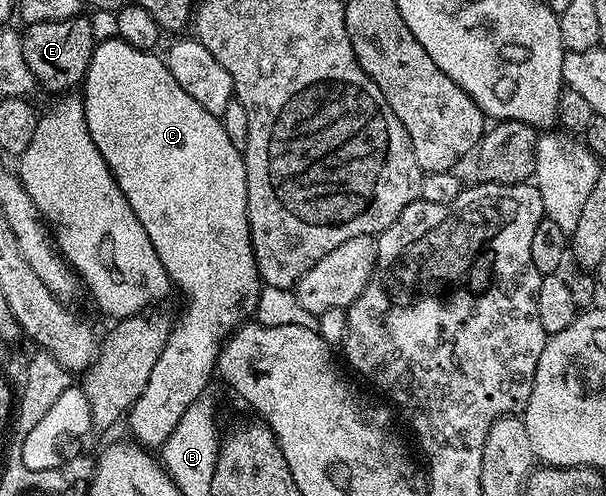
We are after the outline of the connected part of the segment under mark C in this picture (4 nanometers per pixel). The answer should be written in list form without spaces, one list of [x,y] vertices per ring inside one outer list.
[[[120,37],[112,39],[102,39],[93,48],[93,56],[89,62],[89,68],[83,80],[83,102],[85,105],[85,127],[91,133],[91,139],[99,149],[103,161],[111,169],[115,181],[119,185],[121,192],[127,197],[135,217],[147,229],[147,237],[151,237],[151,245],[155,245],[155,253],[159,253],[159,261],[163,261],[163,269],[169,274],[169,282],[174,288],[181,290],[181,295],[185,298],[185,308],[181,311],[181,316],[175,319],[169,332],[169,340],[159,353],[159,361],[155,361],[155,369],[151,369],[151,377],[143,389],[143,393],[133,402],[133,406],[127,412],[127,423],[129,419],[129,431],[134,440],[146,449],[159,449],[171,437],[175,425],[179,425],[179,417],[187,413],[187,409],[198,399],[206,394],[205,386],[209,383],[209,378],[215,375],[219,367],[221,349],[226,339],[242,326],[250,318],[251,313],[256,309],[260,293],[263,288],[261,276],[257,273],[257,259],[253,255],[253,242],[249,236],[249,214],[247,213],[247,181],[245,180],[245,157],[242,148],[236,147],[227,137],[227,129],[223,129],[218,116],[207,113],[175,77],[171,77],[171,69],[166,65],[164,58],[153,51],[140,51],[131,45],[127,45]]]

